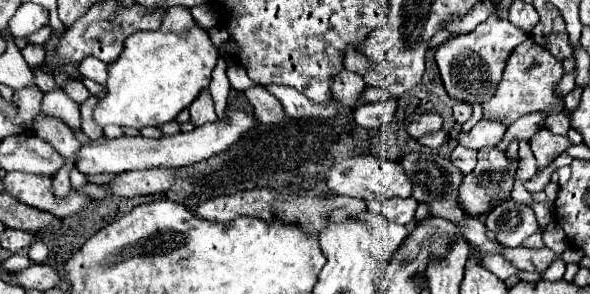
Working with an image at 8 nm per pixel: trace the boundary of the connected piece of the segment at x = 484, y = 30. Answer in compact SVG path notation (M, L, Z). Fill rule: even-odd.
M490 16L484 24L476 26L474 32L446 40L440 48L436 48L434 58L436 58L438 70L440 70L442 84L444 84L446 92L450 94L450 98L454 98L458 102L466 102L466 104L488 102L496 92L496 84L500 82L508 56L526 38L528 36L520 28L510 24L508 20Z

